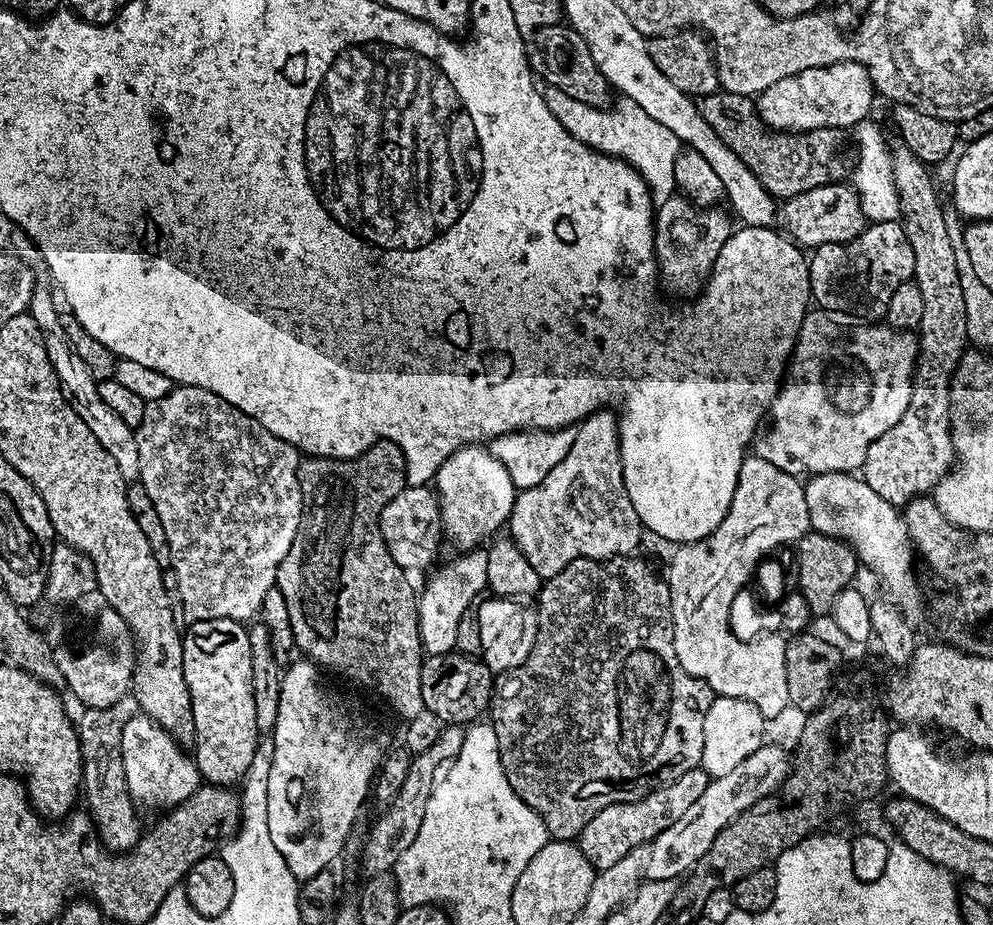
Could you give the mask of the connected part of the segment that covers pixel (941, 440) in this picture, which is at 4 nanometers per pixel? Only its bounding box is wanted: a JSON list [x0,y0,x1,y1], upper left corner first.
[862,147,970,506]

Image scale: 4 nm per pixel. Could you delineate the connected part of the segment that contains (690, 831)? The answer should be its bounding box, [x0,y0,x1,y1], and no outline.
[644,744,790,880]

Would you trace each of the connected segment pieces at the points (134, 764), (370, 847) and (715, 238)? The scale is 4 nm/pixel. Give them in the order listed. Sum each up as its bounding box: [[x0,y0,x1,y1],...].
[[122,714,202,809],[362,726,464,873],[654,194,734,297]]

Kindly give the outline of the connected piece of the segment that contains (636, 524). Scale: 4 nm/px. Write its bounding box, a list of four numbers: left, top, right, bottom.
[506,410,642,581]

